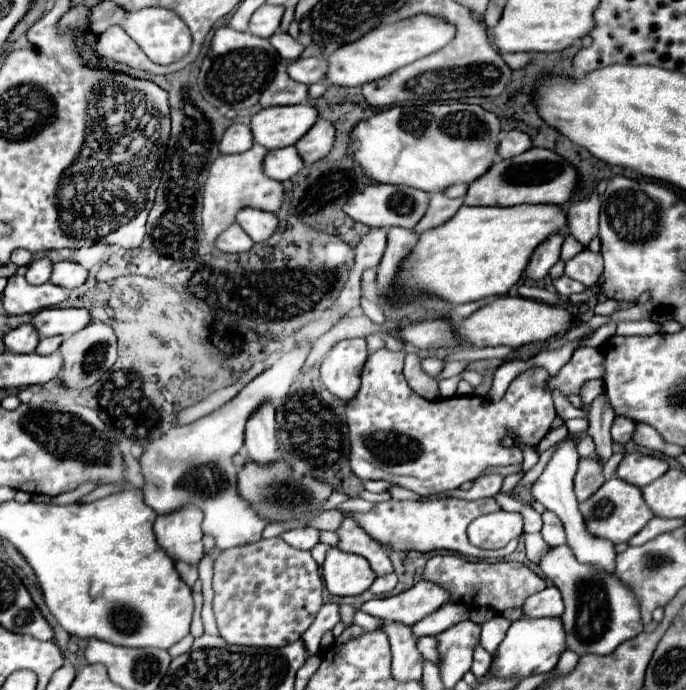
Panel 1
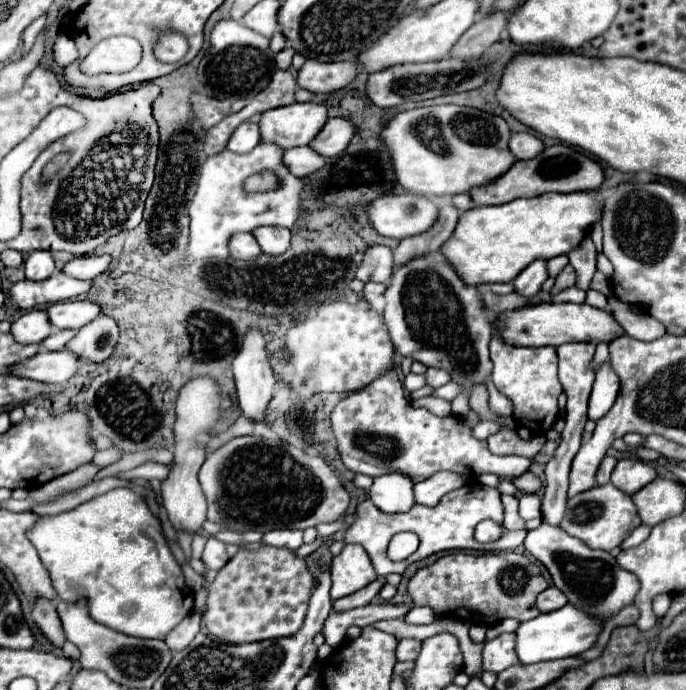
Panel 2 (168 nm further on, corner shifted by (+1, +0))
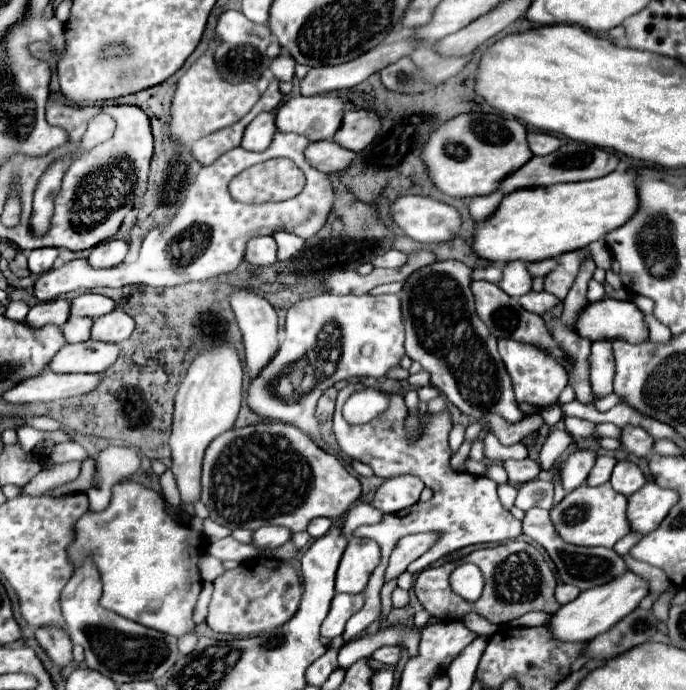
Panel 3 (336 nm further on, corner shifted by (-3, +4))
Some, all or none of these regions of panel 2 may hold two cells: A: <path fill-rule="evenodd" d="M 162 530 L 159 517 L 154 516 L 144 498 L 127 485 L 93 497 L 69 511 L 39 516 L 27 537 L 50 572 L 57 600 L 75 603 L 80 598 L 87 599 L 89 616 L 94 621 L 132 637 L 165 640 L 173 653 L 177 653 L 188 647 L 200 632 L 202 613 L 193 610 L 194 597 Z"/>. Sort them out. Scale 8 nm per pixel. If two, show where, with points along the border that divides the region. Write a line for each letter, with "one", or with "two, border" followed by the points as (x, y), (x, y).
A: two, border (192, 609), (178, 624), (165, 639)

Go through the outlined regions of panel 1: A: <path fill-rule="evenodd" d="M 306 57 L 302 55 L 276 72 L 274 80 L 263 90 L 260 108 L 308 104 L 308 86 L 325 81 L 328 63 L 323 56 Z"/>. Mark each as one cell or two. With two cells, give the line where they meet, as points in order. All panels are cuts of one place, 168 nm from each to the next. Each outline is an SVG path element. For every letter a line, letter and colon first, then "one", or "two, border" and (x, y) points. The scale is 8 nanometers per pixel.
A: two, border (284, 68), (292, 79), (308, 85)

